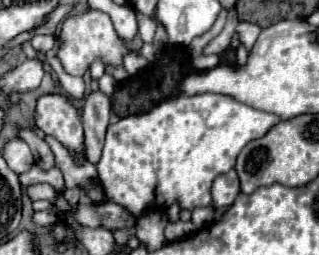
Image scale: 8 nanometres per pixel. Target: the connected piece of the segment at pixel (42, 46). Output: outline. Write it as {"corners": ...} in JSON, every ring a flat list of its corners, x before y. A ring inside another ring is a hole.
{"corners":[[36,35,36,37,32,37,30,43,32,43,32,47,36,51,48,53,54,47,54,43,56,43,56,35]]}

